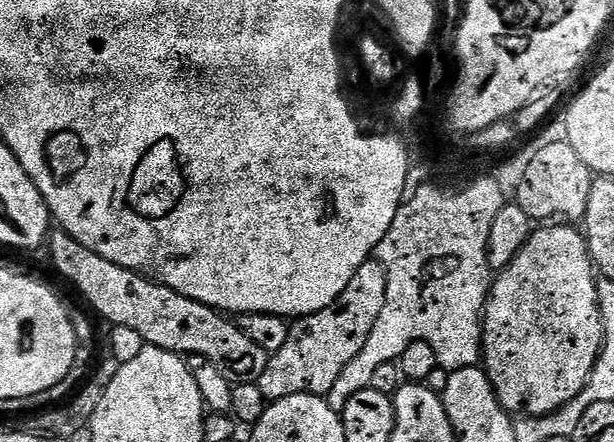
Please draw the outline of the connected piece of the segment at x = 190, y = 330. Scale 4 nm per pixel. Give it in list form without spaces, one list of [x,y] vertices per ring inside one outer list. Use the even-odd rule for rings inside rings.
[[[64,230],[50,235],[48,248],[58,274],[81,291],[82,298],[109,326],[127,326],[130,330],[136,330],[139,338],[143,338],[151,348],[176,352],[185,358],[207,358],[207,362],[215,362],[215,366],[219,366],[223,376],[233,386],[253,384],[263,376],[270,353],[251,342],[234,321],[229,321],[232,319],[217,309],[208,308],[203,302],[195,302],[165,284],[95,254],[95,250],[83,246]]]

